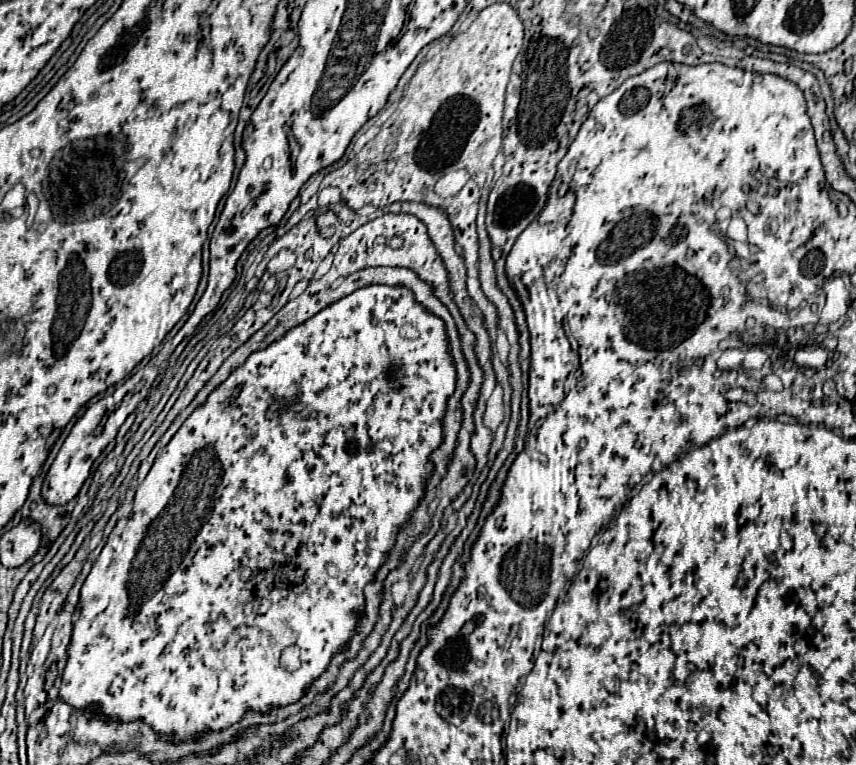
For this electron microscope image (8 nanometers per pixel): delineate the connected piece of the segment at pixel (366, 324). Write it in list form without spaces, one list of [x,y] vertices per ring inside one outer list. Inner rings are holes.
[[[361,287],[325,307],[305,323],[293,327],[267,349],[251,353],[249,359],[207,397],[205,405],[197,407],[185,419],[169,445],[155,459],[145,481],[137,487],[131,515],[117,521],[103,551],[93,563],[91,573],[81,587],[81,617],[73,625],[73,641],[69,645],[69,661],[63,671],[59,699],[75,709],[95,703],[101,715],[117,717],[121,721],[143,719],[163,739],[177,741],[197,737],[207,729],[229,727],[251,707],[265,713],[271,705],[289,705],[297,701],[307,685],[325,671],[331,655],[345,649],[357,623],[353,609],[363,609],[363,585],[369,583],[375,571],[383,565],[397,527],[407,521],[409,513],[423,497],[423,485],[433,471],[429,453],[441,445],[441,417],[445,413],[445,401],[453,389],[455,367],[447,347],[445,325],[425,307],[419,307],[419,303],[413,301],[411,291],[405,287]],[[205,449],[215,455],[215,461],[221,467],[221,477],[215,487],[201,487],[199,481],[199,475],[203,479],[203,475],[211,473],[209,461],[203,459]],[[253,571],[257,571],[255,577],[251,577]],[[295,573],[303,573],[307,589],[295,589]],[[277,581],[283,581],[289,587],[277,587]],[[289,645],[301,649],[301,667],[293,673],[279,667],[279,655]]]

